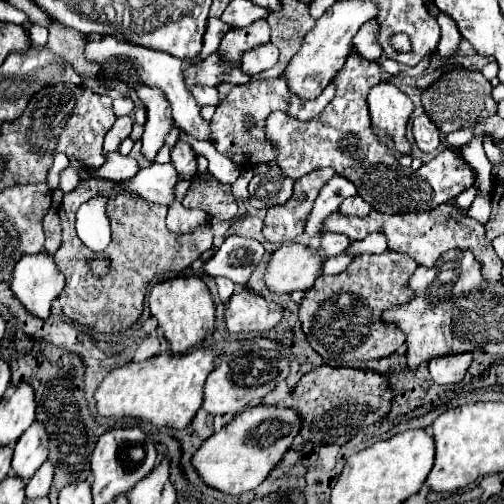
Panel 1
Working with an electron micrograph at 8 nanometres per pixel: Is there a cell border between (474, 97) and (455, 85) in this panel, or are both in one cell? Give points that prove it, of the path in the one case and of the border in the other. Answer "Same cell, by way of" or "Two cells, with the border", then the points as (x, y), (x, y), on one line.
Same cell, by way of (463, 95)

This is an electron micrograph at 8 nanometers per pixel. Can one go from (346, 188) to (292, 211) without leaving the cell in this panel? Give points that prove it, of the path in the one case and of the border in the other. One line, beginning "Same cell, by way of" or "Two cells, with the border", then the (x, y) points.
Two cells, with the border (305, 231), (306, 219), (308, 219), (310, 211), (313, 209), (315, 200), (319, 192), (321, 192), (321, 188), (334, 176), (334, 173)

